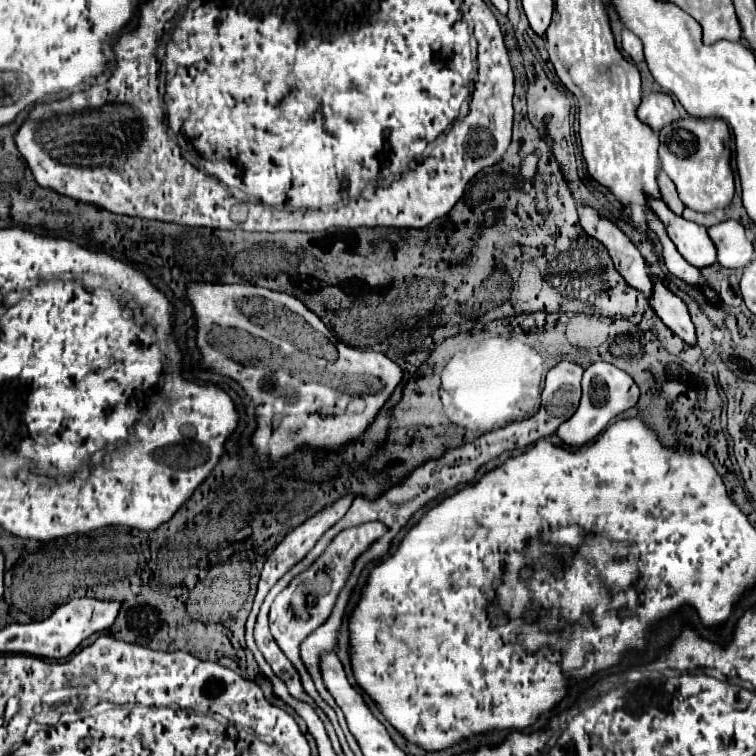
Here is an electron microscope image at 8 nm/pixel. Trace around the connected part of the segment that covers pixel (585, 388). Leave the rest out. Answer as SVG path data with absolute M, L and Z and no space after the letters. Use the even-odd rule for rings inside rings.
M594 362L584 370L582 376L582 400L580 400L580 408L576 410L576 414L566 420L560 428L558 428L558 438L568 444L568 446L582 446L588 444L590 440L594 440L612 418L616 418L618 414L622 414L624 410L636 406L638 402L638 386L632 380L630 374L626 374L624 370L608 364L608 362Z

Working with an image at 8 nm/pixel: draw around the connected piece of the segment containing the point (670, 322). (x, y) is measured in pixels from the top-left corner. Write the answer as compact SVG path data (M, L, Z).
M652 278L652 296L650 296L650 306L658 314L658 318L672 328L686 344L696 344L696 334L694 334L694 324L688 314L688 306L680 296L676 296L672 290L668 290L662 280Z

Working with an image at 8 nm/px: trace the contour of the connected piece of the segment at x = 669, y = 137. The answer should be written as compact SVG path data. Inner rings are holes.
M680 118L660 130L660 166L676 184L680 200L684 206L696 212L714 212L716 208L726 208L734 196L734 172L732 172L732 142L730 128L724 120L702 120L702 118Z

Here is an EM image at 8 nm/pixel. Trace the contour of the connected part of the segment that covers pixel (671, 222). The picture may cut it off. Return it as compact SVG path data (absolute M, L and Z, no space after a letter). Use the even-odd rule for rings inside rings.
M648 196L648 208L660 218L670 240L692 266L704 268L716 262L716 248L704 226L676 216L660 198Z

